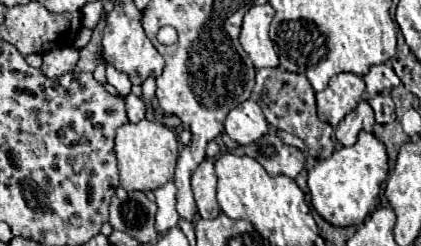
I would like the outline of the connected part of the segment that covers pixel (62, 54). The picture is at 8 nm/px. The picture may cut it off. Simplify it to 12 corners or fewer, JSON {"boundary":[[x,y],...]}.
{"boundary":[[55,48],[43,54],[41,70],[55,78],[77,64],[75,48]]}

